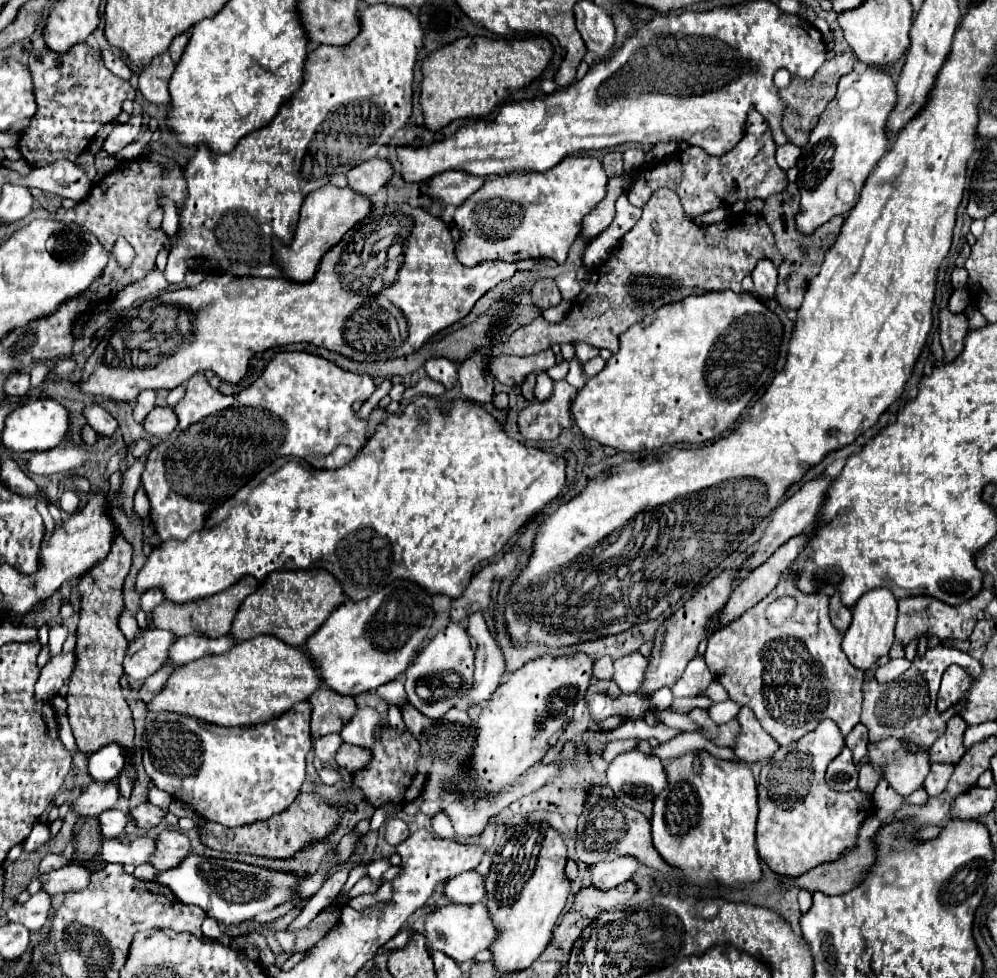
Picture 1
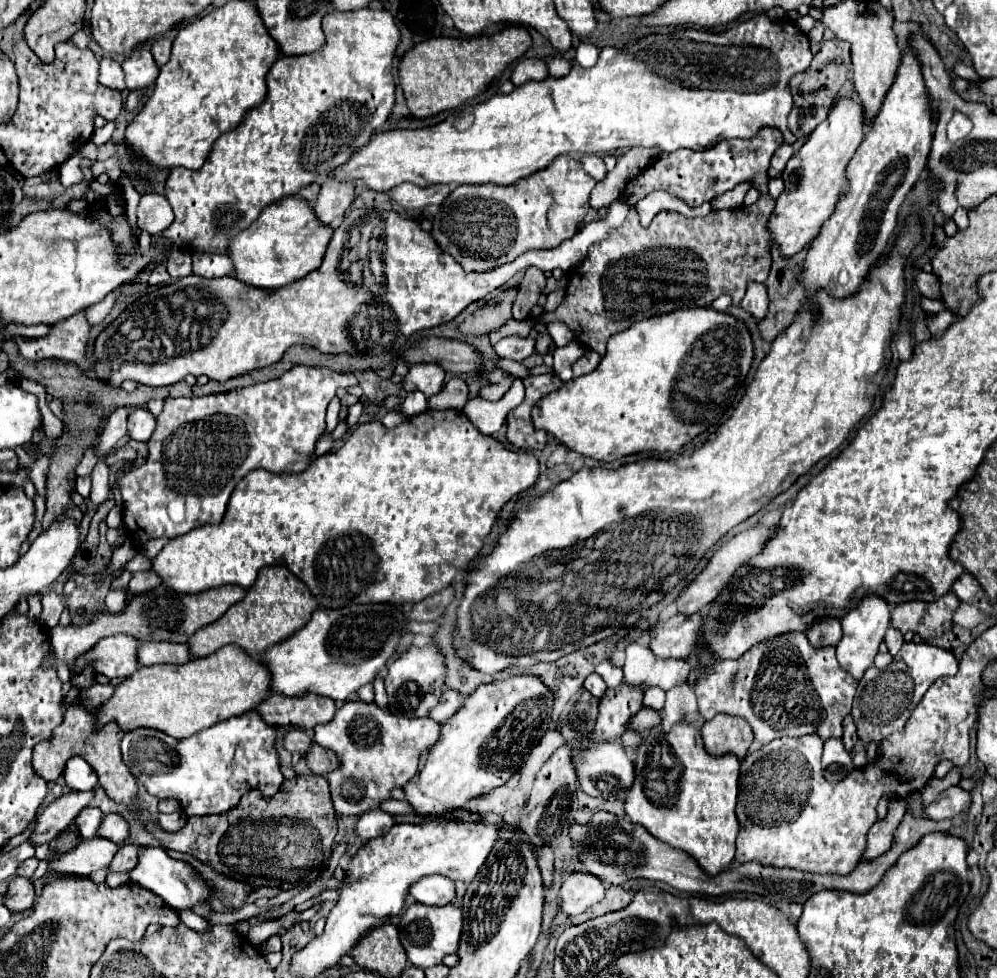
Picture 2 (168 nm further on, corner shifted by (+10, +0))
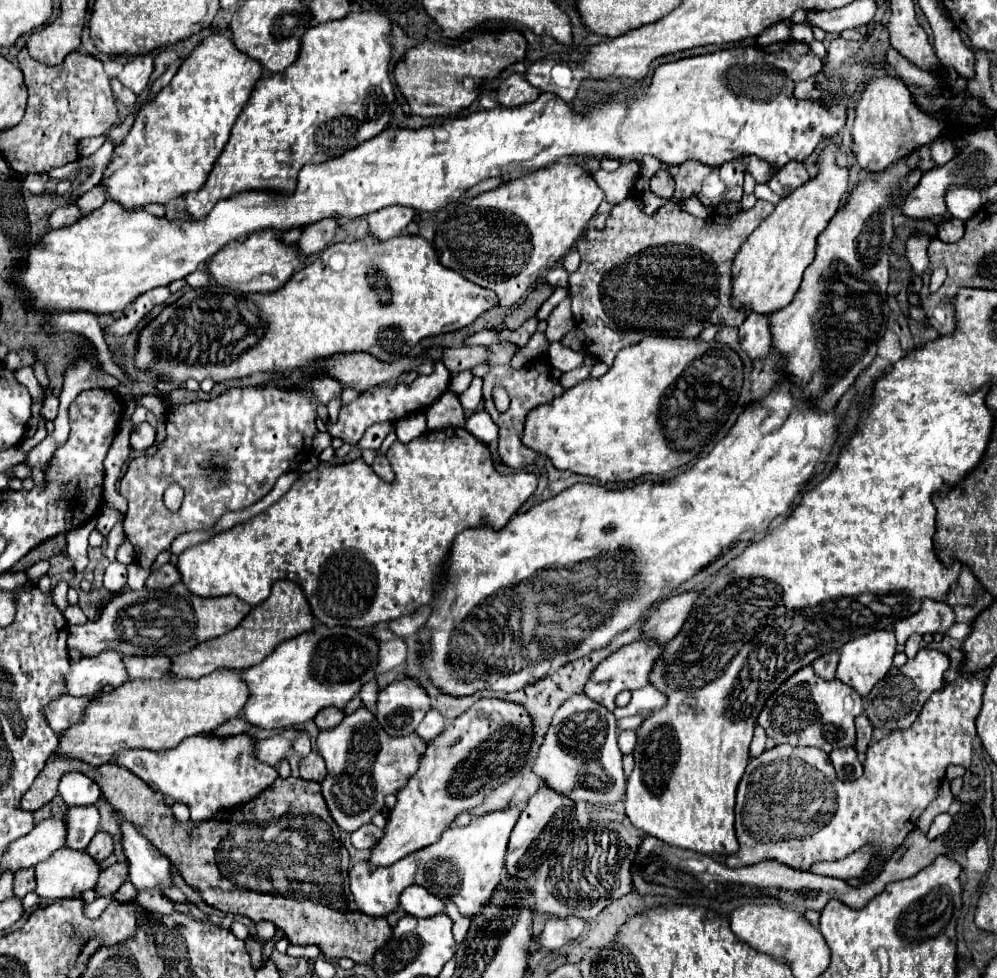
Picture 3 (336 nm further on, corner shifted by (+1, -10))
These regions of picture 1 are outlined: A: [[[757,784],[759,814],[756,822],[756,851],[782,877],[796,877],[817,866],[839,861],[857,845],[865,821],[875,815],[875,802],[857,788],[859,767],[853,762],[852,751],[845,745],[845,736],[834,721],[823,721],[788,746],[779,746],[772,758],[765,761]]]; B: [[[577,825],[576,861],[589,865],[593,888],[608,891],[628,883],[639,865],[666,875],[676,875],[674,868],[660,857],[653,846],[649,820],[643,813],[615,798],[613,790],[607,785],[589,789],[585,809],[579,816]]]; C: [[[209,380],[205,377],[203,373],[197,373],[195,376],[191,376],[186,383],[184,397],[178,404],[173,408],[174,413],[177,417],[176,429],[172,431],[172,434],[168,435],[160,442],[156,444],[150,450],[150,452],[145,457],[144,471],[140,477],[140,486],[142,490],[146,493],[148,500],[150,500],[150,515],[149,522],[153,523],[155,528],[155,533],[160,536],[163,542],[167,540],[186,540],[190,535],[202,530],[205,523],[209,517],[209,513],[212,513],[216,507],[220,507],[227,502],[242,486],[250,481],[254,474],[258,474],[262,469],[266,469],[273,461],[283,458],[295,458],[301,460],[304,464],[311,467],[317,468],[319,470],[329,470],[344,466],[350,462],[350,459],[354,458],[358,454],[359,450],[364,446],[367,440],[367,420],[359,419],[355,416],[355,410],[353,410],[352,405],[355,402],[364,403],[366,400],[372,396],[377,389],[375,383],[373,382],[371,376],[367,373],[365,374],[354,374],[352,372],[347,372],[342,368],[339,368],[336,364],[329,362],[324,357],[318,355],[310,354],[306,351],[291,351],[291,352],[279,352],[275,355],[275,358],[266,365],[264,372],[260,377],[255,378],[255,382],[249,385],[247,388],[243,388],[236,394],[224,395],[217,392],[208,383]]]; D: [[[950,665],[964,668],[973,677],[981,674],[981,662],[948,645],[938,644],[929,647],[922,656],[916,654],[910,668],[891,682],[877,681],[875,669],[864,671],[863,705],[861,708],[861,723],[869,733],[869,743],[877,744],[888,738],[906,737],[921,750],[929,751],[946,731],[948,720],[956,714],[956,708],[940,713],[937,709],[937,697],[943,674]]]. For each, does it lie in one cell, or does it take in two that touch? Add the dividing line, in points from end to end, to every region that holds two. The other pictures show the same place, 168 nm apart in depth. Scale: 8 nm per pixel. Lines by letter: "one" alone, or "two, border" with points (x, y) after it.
A: two, border (845, 745), (827, 765), (824, 778), (827, 785), (836, 791), (856, 788)
B: two, border (639, 864), (631, 856), (618, 856), (611, 860), (601, 860), (589, 865)
C: one
D: one

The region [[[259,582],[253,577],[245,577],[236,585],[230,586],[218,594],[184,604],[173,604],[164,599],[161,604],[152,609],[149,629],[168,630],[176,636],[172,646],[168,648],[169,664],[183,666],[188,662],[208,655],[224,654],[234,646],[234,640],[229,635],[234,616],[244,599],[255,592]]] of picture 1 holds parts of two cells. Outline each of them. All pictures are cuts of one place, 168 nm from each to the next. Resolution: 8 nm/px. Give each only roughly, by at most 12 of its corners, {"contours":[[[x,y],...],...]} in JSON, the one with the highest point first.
{"contours":[[[245,577],[218,594],[184,604],[164,599],[149,629],[176,637],[229,635],[259,582]],[[230,635],[176,637],[168,661],[183,666],[208,655],[224,654]]]}

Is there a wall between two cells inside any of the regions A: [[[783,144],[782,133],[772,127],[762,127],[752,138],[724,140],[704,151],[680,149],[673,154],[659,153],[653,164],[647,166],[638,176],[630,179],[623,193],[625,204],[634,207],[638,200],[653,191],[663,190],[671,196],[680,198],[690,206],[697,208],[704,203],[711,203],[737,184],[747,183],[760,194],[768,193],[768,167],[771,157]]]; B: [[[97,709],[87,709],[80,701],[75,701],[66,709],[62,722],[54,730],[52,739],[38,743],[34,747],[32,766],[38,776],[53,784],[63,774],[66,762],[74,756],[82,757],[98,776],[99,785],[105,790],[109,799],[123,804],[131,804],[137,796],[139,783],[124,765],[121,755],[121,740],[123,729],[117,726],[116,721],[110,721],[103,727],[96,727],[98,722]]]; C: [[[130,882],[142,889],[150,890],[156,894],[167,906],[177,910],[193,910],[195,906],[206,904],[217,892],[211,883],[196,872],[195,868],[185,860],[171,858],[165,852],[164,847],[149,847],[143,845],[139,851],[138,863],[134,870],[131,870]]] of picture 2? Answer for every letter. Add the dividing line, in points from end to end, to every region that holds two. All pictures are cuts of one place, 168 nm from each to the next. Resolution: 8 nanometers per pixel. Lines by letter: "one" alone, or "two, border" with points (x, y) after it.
A: one
B: one
C: one

